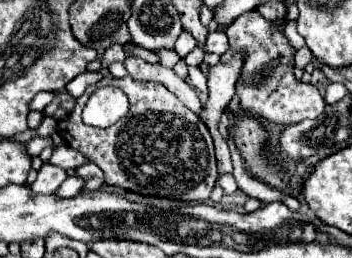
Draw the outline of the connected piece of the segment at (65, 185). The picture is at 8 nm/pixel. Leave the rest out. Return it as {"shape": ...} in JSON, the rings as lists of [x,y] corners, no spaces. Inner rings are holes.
{"shape":[[[77,176],[68,177],[56,191],[56,195],[62,198],[71,198],[77,195],[83,187],[83,179]]]}

